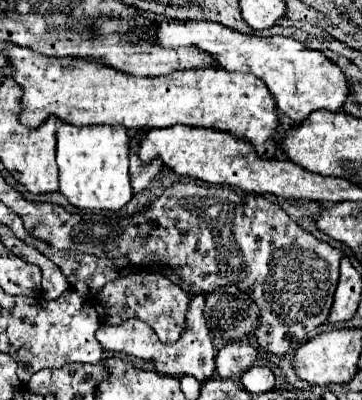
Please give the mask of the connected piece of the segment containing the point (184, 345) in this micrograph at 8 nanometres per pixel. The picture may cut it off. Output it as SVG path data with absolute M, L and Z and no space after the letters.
M202 295L190 299L186 331L184 331L182 339L172 343L172 345L160 343L160 339L156 337L154 329L148 323L140 321L140 319L130 319L130 321L124 321L122 325L116 325L116 327L114 325L102 325L98 329L98 333L96 333L96 339L108 351L130 353L130 355L136 355L136 357L140 357L144 361L152 361L156 365L158 373L164 373L164 375L170 375L170 377L192 375L200 383L204 383L214 375L214 359L212 359L212 355L216 357L216 351L214 351L214 345L212 345L212 339L210 339L210 331L208 331L206 319L204 319L204 297Z

